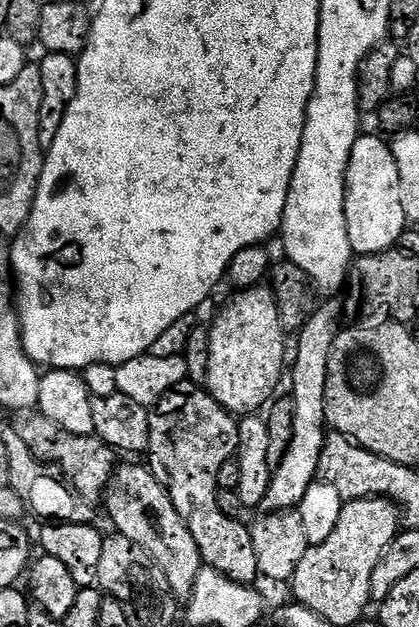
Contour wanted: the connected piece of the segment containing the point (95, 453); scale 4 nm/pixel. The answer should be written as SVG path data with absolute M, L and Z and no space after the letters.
M38 411L32 412L23 420L27 419L28 421L18 422L17 428L21 439L25 439L25 447L29 447L31 454L39 460L40 466L56 465L67 476L66 484L84 502L95 501L98 497L100 500L106 494L107 485L117 468L116 450L110 449L100 437L73 435L65 431L65 427L57 427L53 419L45 419Z

